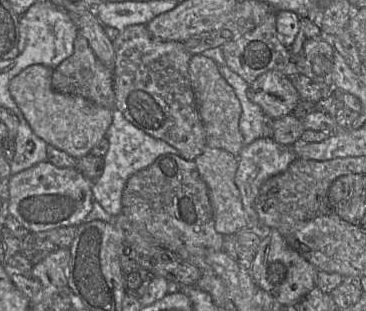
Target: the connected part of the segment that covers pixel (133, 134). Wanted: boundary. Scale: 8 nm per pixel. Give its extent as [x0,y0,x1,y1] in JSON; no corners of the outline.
[92,108,180,218]

